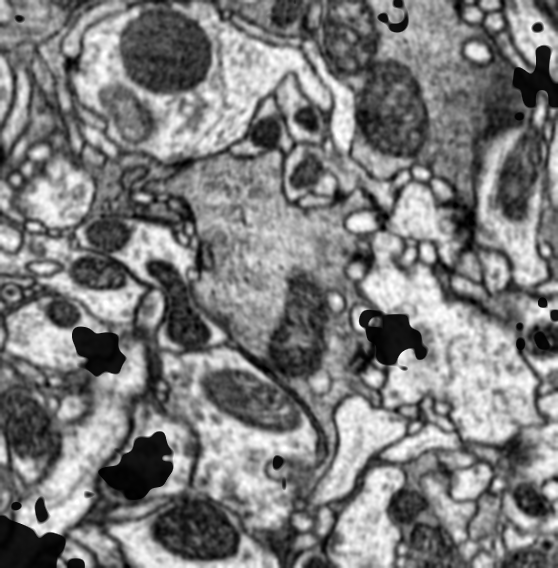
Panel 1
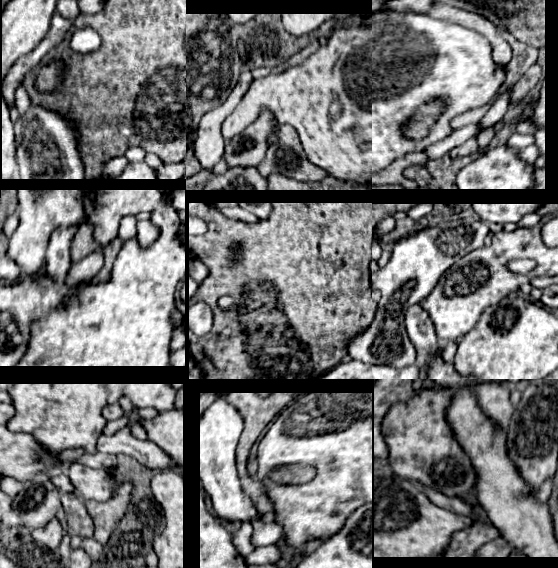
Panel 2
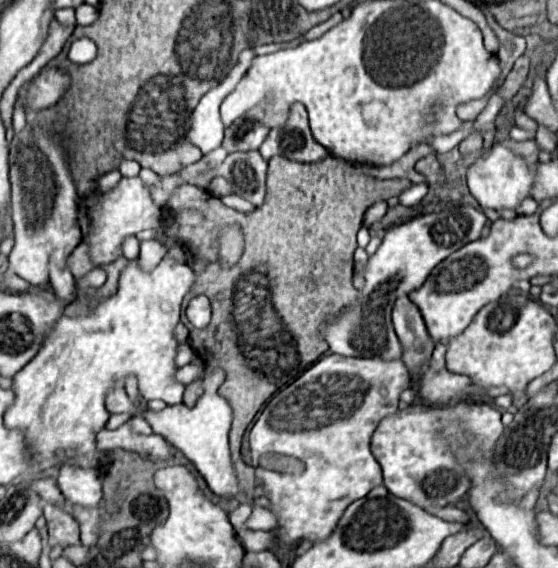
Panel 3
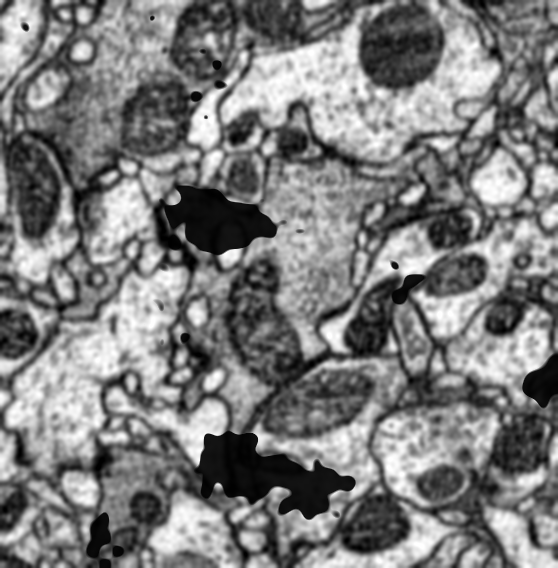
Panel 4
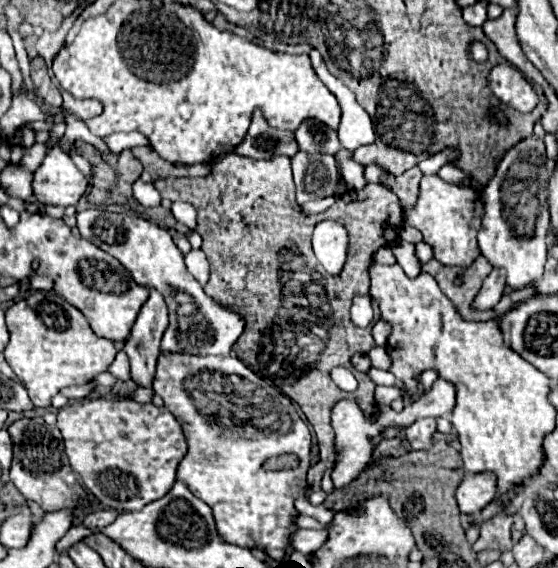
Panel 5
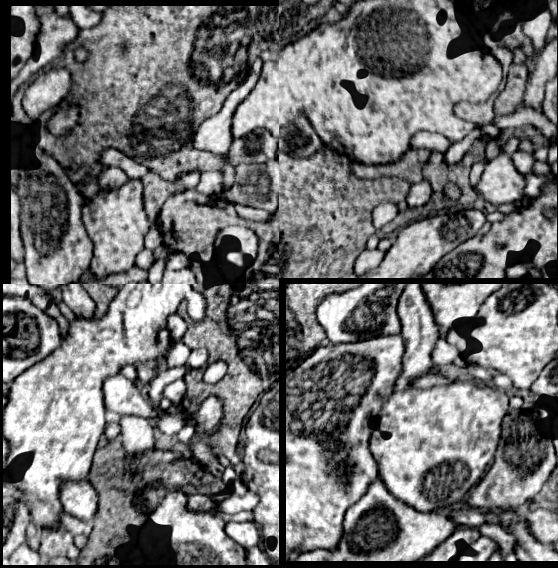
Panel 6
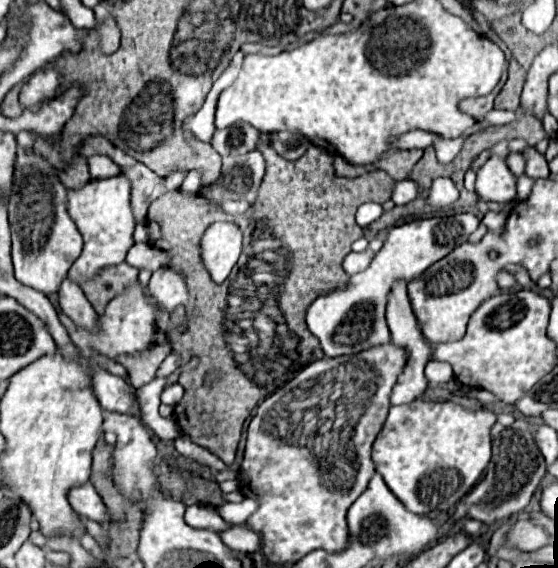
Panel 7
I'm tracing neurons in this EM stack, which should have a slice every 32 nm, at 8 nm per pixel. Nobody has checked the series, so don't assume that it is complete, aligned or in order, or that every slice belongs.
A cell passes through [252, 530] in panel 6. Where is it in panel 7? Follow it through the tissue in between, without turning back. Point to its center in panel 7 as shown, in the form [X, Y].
[242, 539]

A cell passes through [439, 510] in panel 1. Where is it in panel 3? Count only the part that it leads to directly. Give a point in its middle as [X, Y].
[89, 519]

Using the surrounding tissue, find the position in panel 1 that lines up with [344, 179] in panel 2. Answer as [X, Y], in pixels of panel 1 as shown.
[212, 154]

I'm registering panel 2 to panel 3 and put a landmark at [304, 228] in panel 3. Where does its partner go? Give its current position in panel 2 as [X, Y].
[317, 241]

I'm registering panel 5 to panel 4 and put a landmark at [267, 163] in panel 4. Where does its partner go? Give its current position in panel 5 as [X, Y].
[290, 163]

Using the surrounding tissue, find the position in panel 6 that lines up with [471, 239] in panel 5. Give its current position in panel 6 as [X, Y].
[97, 247]

